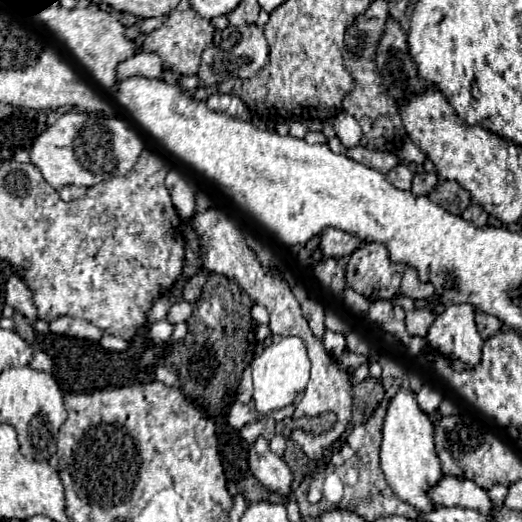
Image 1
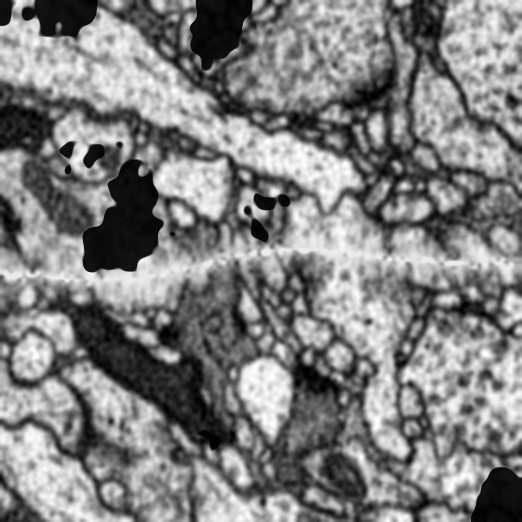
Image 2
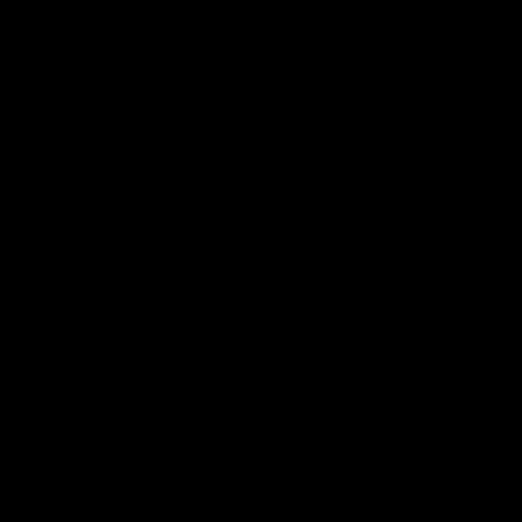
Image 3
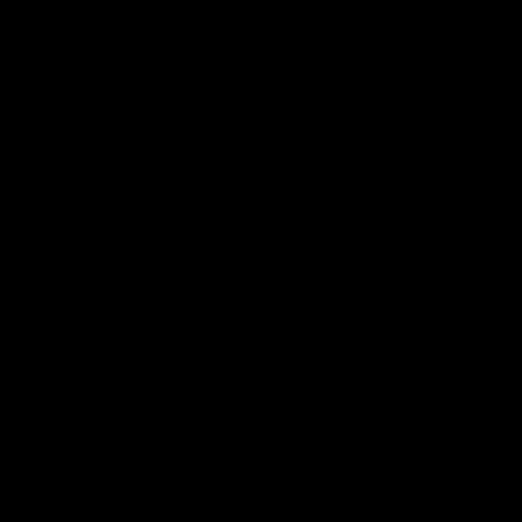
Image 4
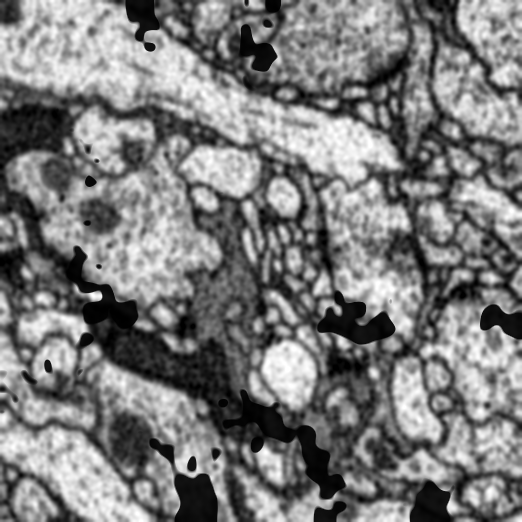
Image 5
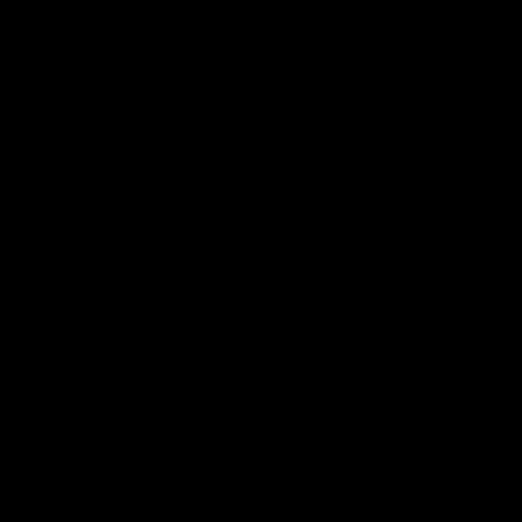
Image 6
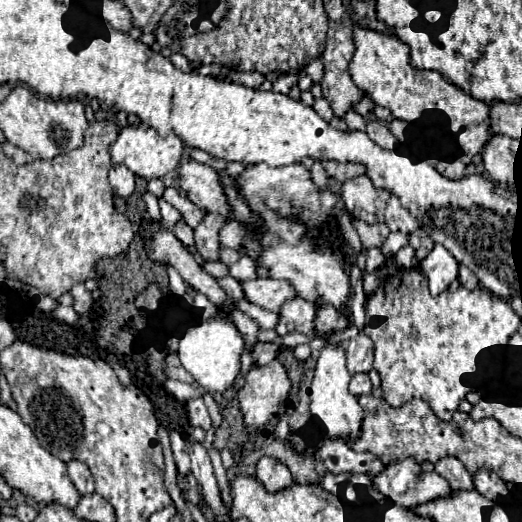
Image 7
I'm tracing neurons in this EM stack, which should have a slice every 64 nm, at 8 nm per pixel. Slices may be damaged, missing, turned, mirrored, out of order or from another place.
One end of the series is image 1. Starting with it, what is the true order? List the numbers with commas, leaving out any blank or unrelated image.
1, 7, 5, 2

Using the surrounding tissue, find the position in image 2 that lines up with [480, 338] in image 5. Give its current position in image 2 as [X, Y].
[457, 368]

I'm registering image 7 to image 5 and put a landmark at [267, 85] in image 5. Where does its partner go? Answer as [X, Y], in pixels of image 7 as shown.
[200, 71]

